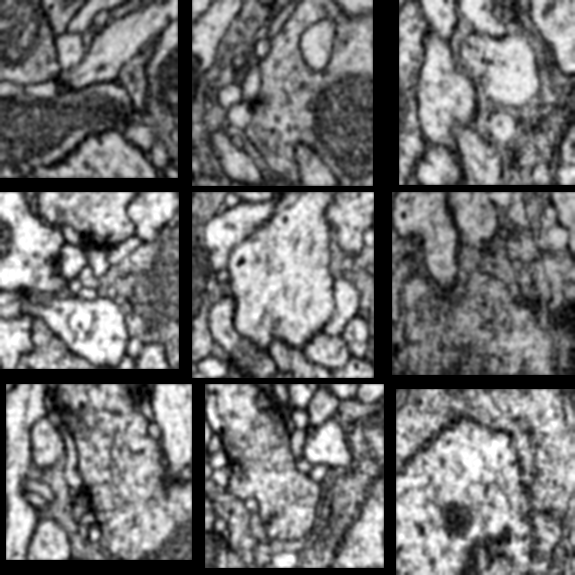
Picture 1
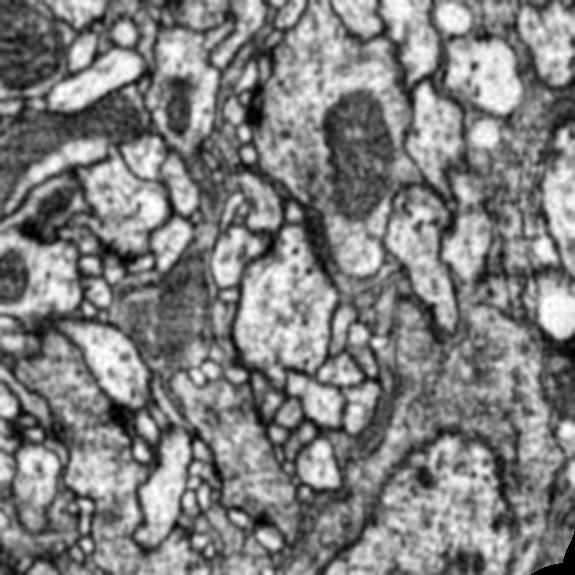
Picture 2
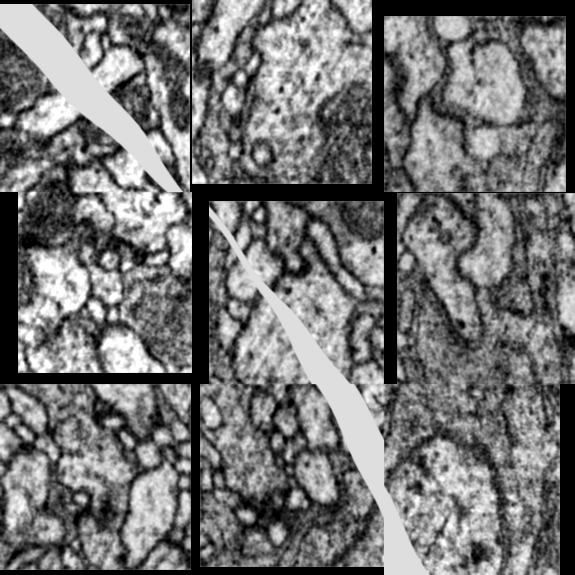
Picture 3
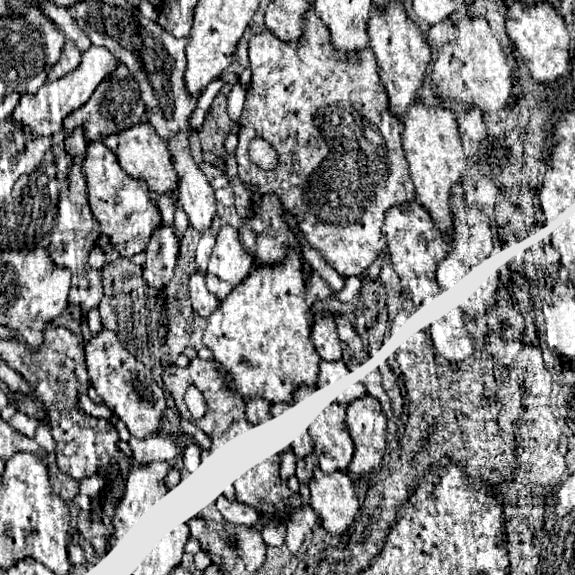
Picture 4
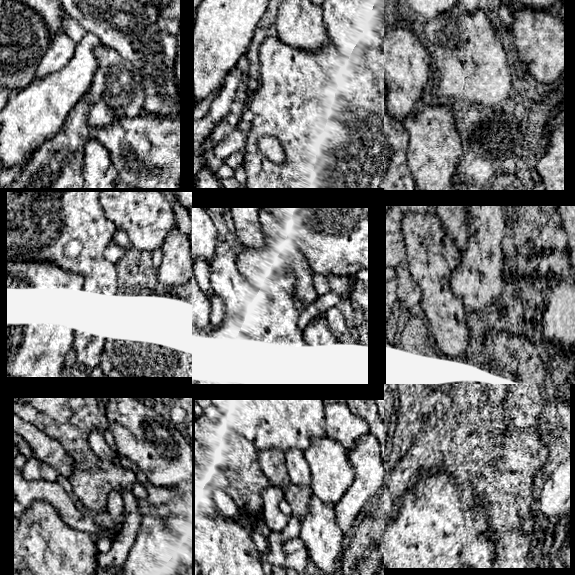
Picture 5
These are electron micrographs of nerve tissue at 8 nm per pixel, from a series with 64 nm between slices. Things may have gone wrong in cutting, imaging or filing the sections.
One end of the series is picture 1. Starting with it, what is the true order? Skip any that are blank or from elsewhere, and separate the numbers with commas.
1, 2, 3, 4, 5

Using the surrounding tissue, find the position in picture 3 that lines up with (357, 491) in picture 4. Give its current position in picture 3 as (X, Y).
(342, 481)

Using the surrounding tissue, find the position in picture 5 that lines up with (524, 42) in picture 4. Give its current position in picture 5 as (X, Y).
(529, 41)

